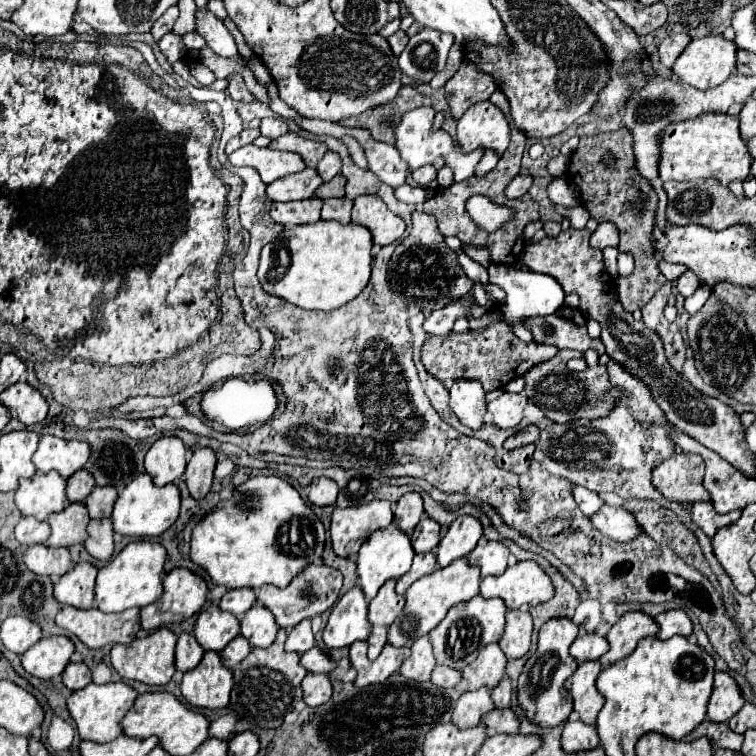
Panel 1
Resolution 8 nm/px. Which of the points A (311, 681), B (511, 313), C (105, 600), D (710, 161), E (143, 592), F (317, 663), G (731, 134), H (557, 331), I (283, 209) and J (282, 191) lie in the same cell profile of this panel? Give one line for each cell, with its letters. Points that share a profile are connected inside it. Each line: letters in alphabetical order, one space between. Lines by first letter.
A
B
C E
D G
F
H
I
J

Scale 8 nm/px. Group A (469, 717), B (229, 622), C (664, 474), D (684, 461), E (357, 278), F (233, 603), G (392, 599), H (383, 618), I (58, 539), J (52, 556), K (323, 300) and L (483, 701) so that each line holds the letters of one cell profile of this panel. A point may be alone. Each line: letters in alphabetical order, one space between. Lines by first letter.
A L
B
C D
E K
F
G H
I
J

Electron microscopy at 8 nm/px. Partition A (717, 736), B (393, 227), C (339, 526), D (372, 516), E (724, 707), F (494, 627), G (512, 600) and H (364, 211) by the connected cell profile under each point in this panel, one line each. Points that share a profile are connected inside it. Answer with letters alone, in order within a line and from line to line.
A
B H
C D
E
F
G

